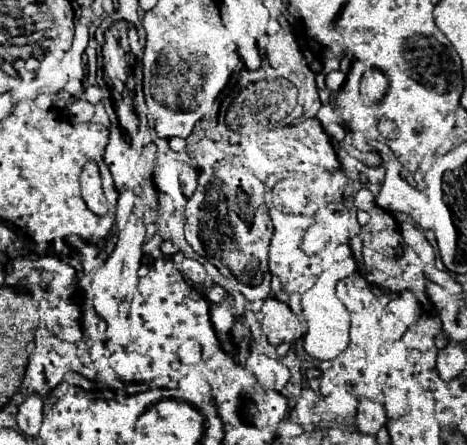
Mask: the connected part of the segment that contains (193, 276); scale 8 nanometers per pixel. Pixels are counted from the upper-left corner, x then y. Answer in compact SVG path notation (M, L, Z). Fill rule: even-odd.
M185 258L185 262L179 266L179 270L183 272L183 276L195 284L203 284L205 282L205 268L201 266L201 262L197 260L191 260L191 258Z

